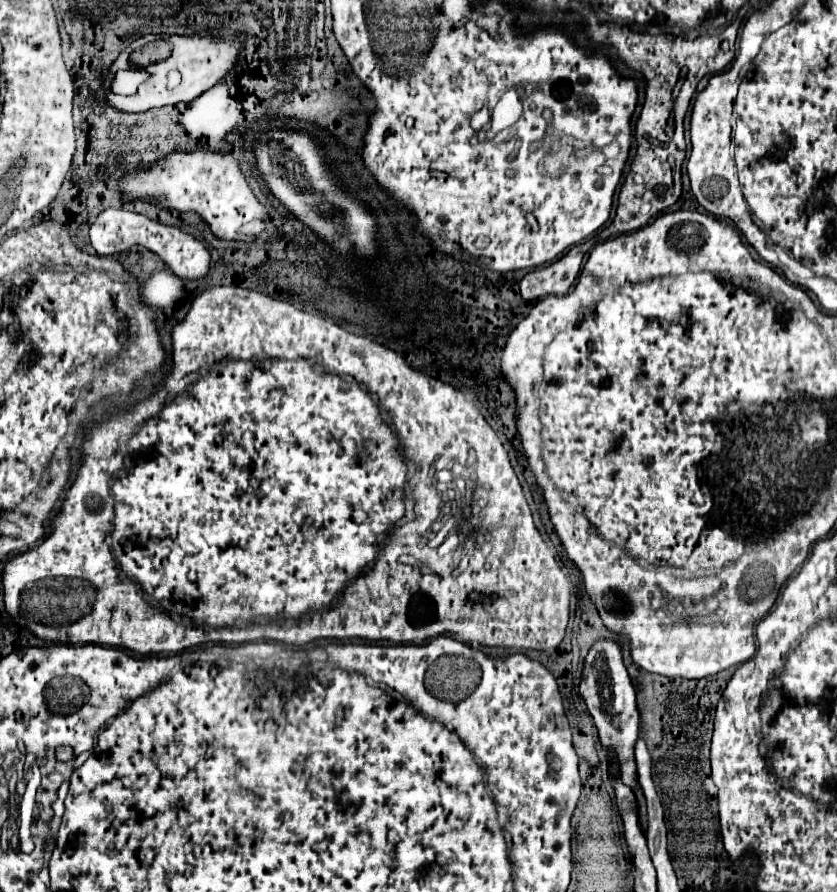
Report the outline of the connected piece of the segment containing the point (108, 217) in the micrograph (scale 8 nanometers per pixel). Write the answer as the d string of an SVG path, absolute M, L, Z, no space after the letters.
M107 209L107 211L103 211L95 219L95 223L91 225L89 233L91 233L93 249L97 251L97 255L103 255L103 257L123 253L123 251L131 249L131 245L143 245L149 251L157 253L171 269L173 269L173 259L209 259L209 251L195 237L183 233L177 227L161 225L159 221L151 221L149 217L127 211L127 209Z

